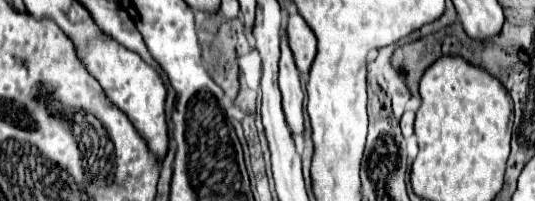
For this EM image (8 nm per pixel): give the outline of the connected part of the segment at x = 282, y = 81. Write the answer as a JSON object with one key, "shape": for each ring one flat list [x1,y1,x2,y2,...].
{"shape":[[287,23,281,25,281,59,279,59,279,89,283,93,283,111,287,125,293,133,293,139,299,139,303,133,303,89,299,81,299,71,295,69,293,53,287,45,285,35]]}

